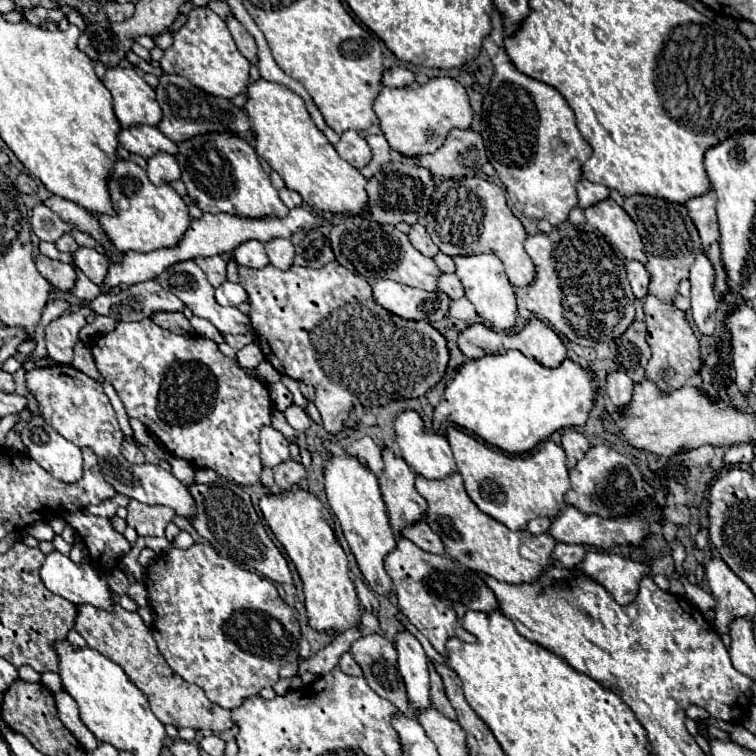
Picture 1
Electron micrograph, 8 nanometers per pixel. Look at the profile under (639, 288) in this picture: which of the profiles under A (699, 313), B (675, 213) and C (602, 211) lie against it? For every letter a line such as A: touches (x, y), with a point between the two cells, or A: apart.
A: apart
B: touches (648, 276)
C: touches (636, 260)

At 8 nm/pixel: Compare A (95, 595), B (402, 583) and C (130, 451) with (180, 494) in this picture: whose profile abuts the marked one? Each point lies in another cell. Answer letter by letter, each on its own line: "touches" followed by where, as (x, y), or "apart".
A: apart
B: apart
C: touches (126, 458)

